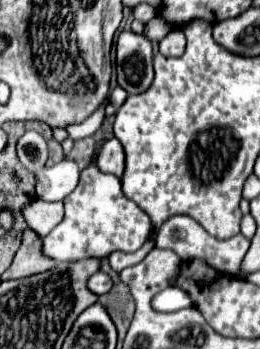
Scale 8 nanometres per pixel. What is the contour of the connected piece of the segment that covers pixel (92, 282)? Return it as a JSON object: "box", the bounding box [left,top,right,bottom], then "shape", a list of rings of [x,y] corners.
{"box":[88,272,112,294],"shape":[[[96,272],[96,274],[92,274],[90,278],[88,278],[88,290],[90,292],[94,292],[94,294],[106,294],[110,288],[112,288],[112,280],[110,280],[110,276],[108,274],[104,274],[104,272]]]}

